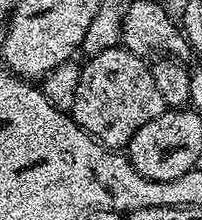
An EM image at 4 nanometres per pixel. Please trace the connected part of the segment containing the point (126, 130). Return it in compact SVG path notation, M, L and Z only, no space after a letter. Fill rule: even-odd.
M122 45L102 50L86 60L88 62L81 66L76 100L69 111L71 117L86 134L110 150L130 147L137 128L145 128L149 120L161 116L165 109L161 92L157 92L157 84L153 84L150 65Z

